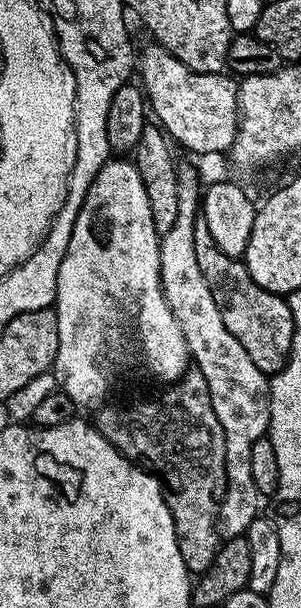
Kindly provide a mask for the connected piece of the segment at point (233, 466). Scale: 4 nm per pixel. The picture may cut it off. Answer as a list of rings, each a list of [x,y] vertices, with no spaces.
[[[186,172],[180,174],[178,184],[178,220],[174,220],[174,228],[166,232],[160,239],[160,283],[168,301],[170,312],[174,312],[174,320],[182,328],[186,336],[186,344],[195,369],[206,376],[206,384],[210,388],[210,404],[214,404],[214,416],[218,416],[218,424],[224,429],[226,440],[226,480],[224,498],[220,504],[219,525],[228,536],[240,536],[247,531],[248,525],[261,513],[262,495],[254,484],[254,471],[250,468],[250,448],[259,438],[265,437],[270,420],[270,404],[268,403],[269,375],[263,374],[246,356],[246,348],[234,340],[234,336],[222,324],[222,312],[214,300],[208,287],[208,281],[198,268],[198,255],[194,252],[194,224],[198,221],[198,211],[202,206],[202,186],[196,183],[196,178]]]

